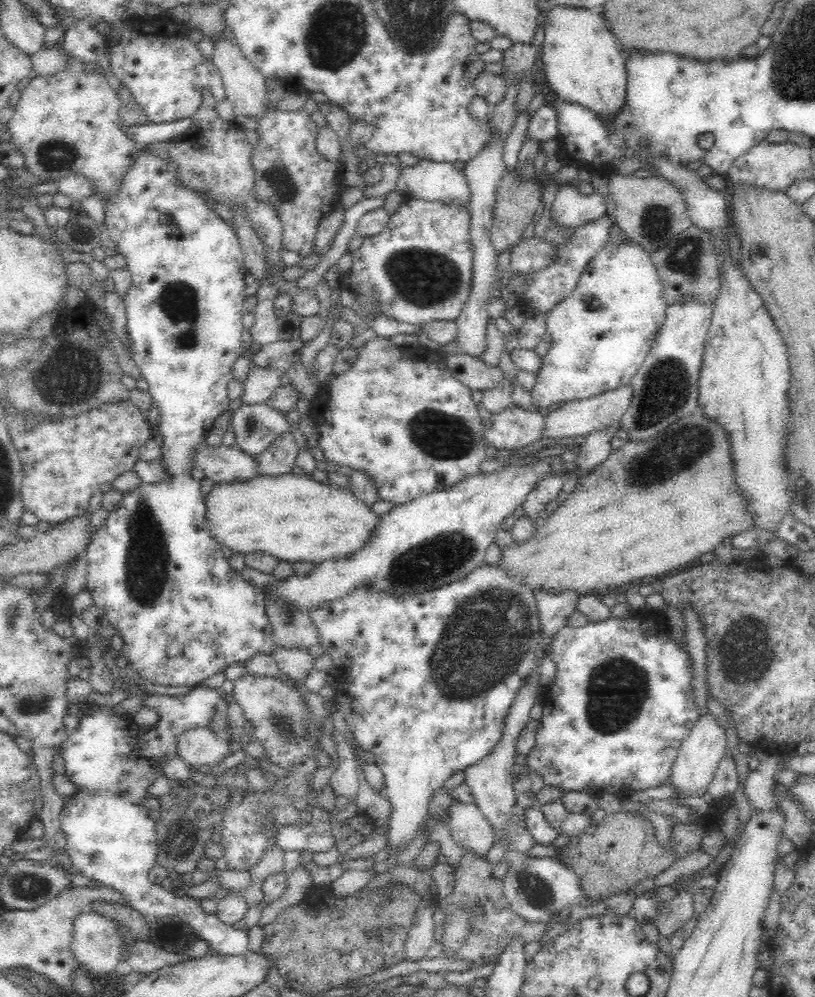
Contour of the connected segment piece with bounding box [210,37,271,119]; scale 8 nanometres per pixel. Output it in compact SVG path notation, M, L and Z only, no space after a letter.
M220 38L214 42L210 61L220 71L223 78L225 98L232 103L233 113L236 116L248 116L256 119L256 116L260 116L271 104L266 97L266 78L242 54L240 47L232 41L232 38Z

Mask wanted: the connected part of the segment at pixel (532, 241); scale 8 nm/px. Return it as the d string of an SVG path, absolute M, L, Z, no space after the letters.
M536 236L520 240L510 248L511 267L513 273L528 273L542 270L550 266L556 258L557 251L550 245L546 238L537 239Z

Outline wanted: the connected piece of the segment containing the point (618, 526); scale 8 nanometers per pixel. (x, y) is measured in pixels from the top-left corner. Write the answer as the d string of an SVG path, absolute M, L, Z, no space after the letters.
M692 416L688 418L688 420L677 420L676 422L673 422L670 424L670 426L667 426L662 432L659 432L657 435L651 436L650 438L647 438L646 440L639 440L639 441L632 441L632 440L626 440L626 444L622 446L621 448L618 448L618 450L613 450L612 454L608 456L608 458L604 459L603 463L597 464L593 469L592 472L589 472L585 477L582 477L577 483L572 492L569 494L566 494L566 496L562 496L559 499L559 504L556 510L551 512L546 520L543 522L538 523L535 521L534 525L536 529L534 530L534 534L526 540L526 542L522 543L521 545L518 545L518 543L512 543L510 546L507 547L500 547L501 550L501 559L499 560L499 563L497 564L498 568L501 568L502 570L505 570L507 574L510 576L517 576L521 582L525 582L532 590L547 590L548 592L560 592L560 590L577 590L578 592L581 592L582 595L588 593L591 594L594 591L602 590L603 588L610 588L614 586L618 586L621 584L628 584L631 582L634 582L634 580L642 579L645 576L650 576L653 578L659 578L664 573L669 574L673 573L674 571L678 571L679 567L686 566L691 560L695 560L706 552L710 552L718 546L726 536L734 536L736 533L740 533L743 530L754 530L755 526L753 526L753 518L751 516L748 516L747 513L747 498L743 496L741 493L741 490L737 488L736 481L734 480L734 470L732 470L732 460L730 460L730 456L728 456L728 438L726 438L726 432L724 430L720 430L712 420L708 420L708 418L698 418L698 420L694 420Z

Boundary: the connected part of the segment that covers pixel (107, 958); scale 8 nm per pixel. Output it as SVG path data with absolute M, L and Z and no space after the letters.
M96 909L82 911L73 922L73 940L71 951L87 972L105 974L114 972L120 962L121 941L117 934L115 921L97 913Z

